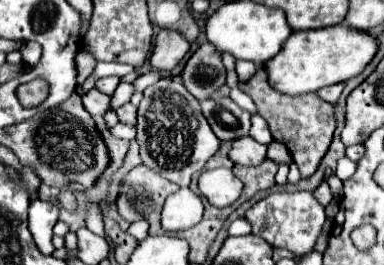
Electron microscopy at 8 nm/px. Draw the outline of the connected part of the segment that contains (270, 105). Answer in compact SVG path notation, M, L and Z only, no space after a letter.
M262 67L250 79L248 85L240 83L240 87L254 99L254 103L258 107L258 115L262 115L270 125L272 137L288 147L302 177L310 177L316 171L316 167L320 165L320 159L324 157L324 153L328 151L330 141L332 141L332 133L336 127L332 105L322 101L316 93L308 93L308 95L300 95L300 97L280 95L278 91L274 91L268 85L266 71Z

